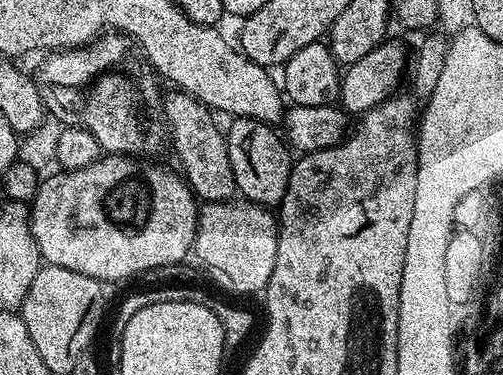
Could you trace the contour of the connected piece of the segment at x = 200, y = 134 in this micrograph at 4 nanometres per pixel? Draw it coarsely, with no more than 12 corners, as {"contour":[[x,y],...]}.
{"contour":[[184,91],[162,96],[196,200],[237,195],[226,134]]}

